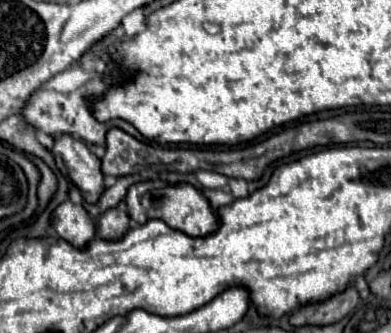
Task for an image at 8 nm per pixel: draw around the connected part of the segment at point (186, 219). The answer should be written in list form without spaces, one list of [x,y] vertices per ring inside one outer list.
[[[149,180],[149,182],[139,182],[133,184],[127,192],[127,208],[129,208],[129,216],[137,222],[137,224],[145,224],[147,220],[159,218],[163,220],[167,226],[181,230],[193,238],[203,238],[209,236],[213,232],[217,232],[219,228],[219,216],[217,210],[211,206],[211,202],[191,184],[165,184],[161,180]]]

